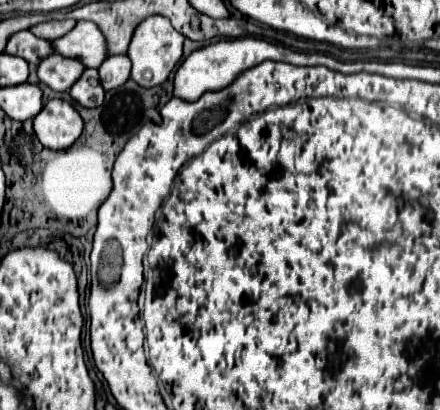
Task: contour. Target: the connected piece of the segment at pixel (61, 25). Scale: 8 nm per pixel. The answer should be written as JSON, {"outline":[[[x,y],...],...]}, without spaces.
{"outline":[[[62,20],[62,22],[42,22],[30,28],[30,32],[38,38],[46,38],[46,40],[56,40],[60,36],[64,36],[66,32],[70,32],[76,26],[74,20]]]}

